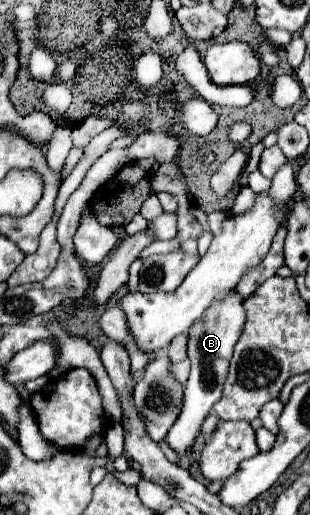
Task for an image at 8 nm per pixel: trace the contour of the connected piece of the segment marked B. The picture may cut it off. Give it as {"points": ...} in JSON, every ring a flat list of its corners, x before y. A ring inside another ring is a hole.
{"points":[[231,292,223,302,217,300,215,304,211,304,203,322,195,324,195,328,191,328,191,332,189,332,191,376,189,376,187,386,185,386,185,404,183,404,183,410,177,418,177,422,173,424,173,428,169,430,169,434,165,438,165,442,177,454,183,454,193,446,195,438,201,432,203,420,209,416,213,404,221,398,223,384,225,384,225,378,229,372,229,360,233,354,235,340,239,338,239,332,243,328,243,320,245,320,243,300,239,300,237,292]]}

